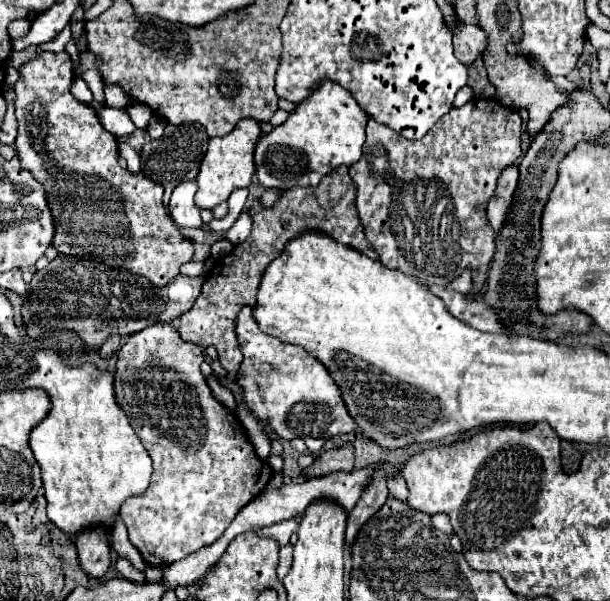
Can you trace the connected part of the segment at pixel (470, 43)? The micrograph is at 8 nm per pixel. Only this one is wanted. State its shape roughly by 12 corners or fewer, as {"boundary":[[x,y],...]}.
{"boundary":[[460,18],[452,32],[454,56],[470,66],[486,50],[486,32]]}

